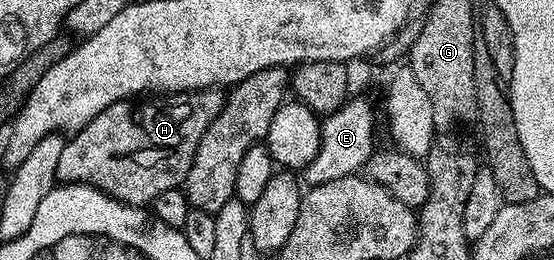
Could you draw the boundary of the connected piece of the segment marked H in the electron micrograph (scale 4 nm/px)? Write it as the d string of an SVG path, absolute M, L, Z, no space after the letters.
M213 88L170 94L163 100L125 100L98 112L94 120L65 141L57 179L64 184L93 186L128 206L141 208L162 196L162 192L183 187L194 152L198 152L206 128L223 108L225 95Z

